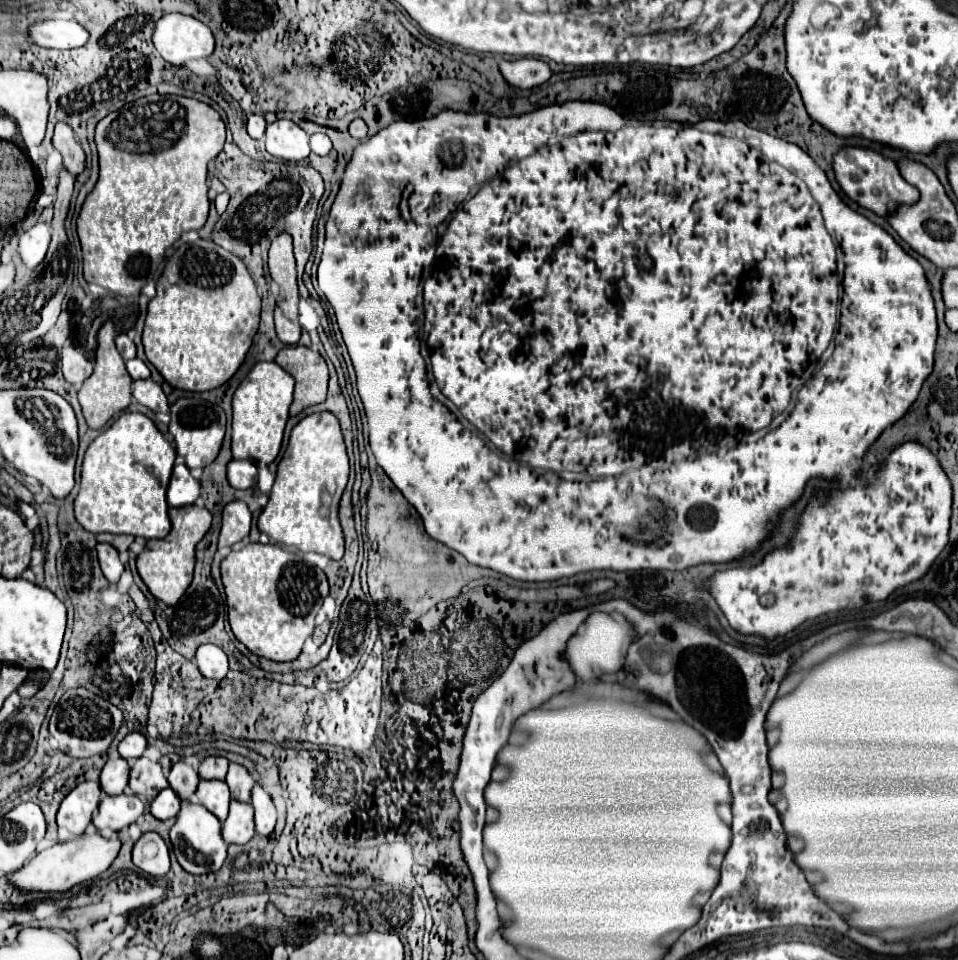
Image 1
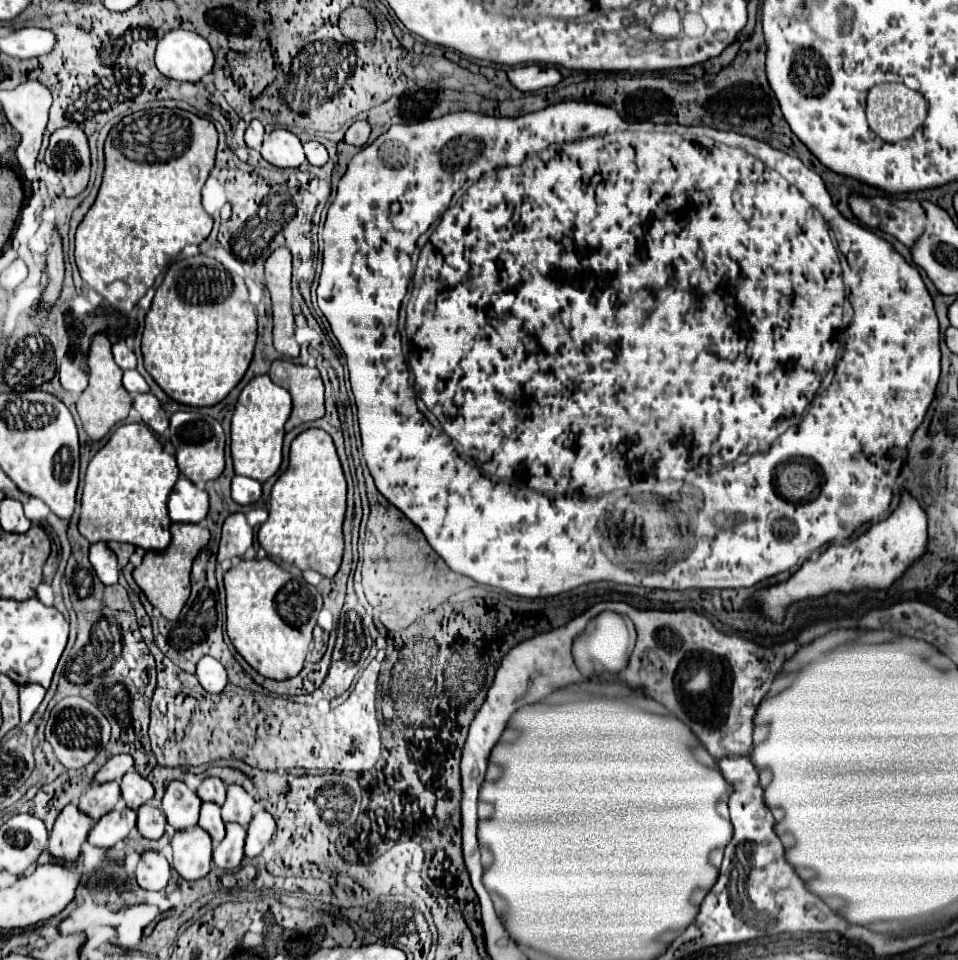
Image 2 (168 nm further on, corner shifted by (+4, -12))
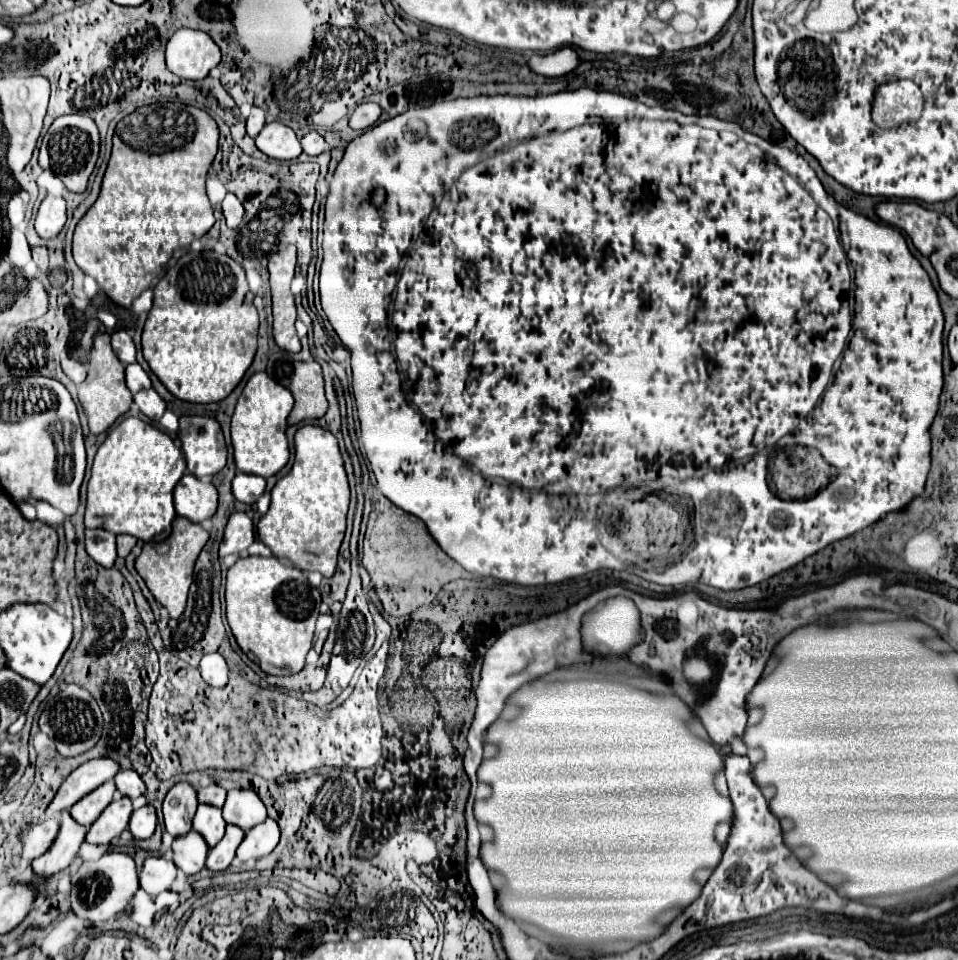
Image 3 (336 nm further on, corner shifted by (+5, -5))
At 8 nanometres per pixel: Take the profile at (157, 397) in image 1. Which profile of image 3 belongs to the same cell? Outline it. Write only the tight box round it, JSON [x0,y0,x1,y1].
[133,389,165,421]

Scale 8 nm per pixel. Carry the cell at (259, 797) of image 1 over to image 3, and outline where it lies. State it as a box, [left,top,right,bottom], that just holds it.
[237,819,279,859]

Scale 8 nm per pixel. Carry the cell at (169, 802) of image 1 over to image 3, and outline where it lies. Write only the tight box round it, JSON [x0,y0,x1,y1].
[129,805,157,839]

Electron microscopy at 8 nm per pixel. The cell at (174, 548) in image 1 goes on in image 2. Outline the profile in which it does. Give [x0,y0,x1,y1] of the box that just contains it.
[134,524,210,620]

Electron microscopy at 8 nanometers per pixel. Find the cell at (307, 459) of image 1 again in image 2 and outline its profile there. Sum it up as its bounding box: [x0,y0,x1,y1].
[258,428,346,585]

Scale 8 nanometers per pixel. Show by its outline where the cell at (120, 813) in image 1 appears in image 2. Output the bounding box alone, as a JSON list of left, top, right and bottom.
[88,808,136,848]

